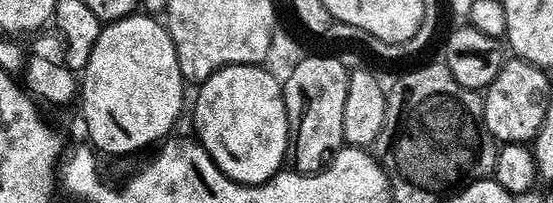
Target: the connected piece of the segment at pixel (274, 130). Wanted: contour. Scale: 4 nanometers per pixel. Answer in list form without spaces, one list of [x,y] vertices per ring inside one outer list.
[[[258,65],[255,67],[224,67],[222,71],[217,71],[211,76],[206,83],[200,84],[197,95],[197,112],[194,113],[193,119],[197,122],[197,135],[202,147],[206,153],[215,161],[215,165],[228,179],[234,179],[237,183],[243,183],[250,187],[257,187],[260,183],[265,183],[268,179],[274,179],[279,174],[282,174],[283,168],[287,163],[287,156],[291,151],[291,116],[289,106],[285,104],[285,88],[282,80],[277,80],[269,71],[264,71],[264,66]]]

